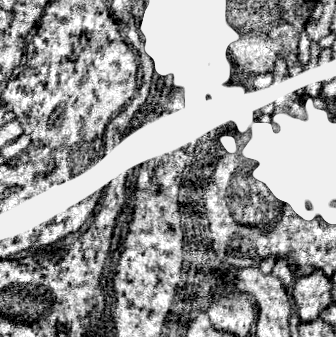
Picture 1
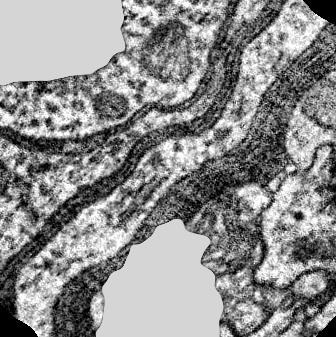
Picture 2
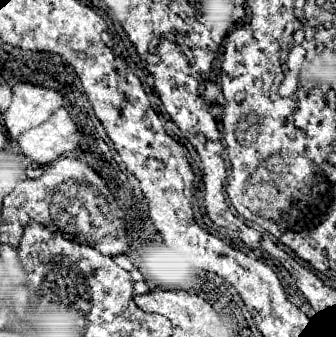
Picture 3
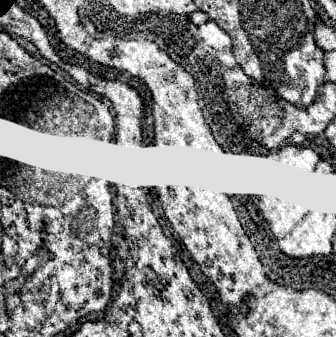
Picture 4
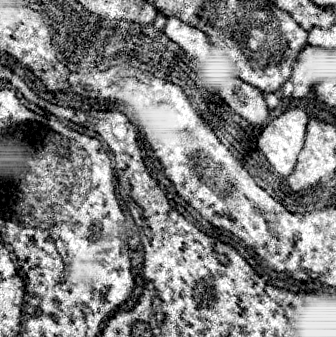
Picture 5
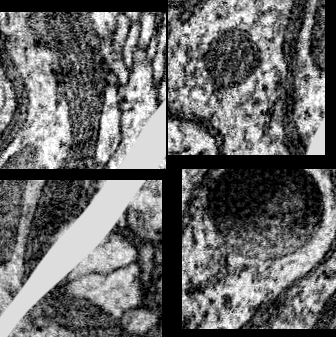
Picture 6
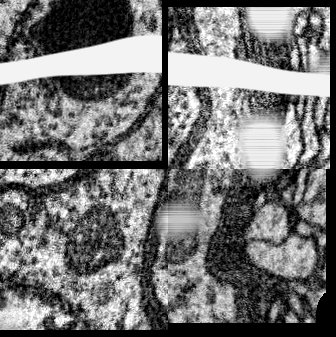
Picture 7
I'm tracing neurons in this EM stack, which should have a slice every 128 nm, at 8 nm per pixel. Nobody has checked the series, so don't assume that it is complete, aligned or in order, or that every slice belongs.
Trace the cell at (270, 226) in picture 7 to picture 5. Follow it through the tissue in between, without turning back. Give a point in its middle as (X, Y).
(281, 138)

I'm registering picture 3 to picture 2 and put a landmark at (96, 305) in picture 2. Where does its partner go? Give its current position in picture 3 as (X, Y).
(47, 72)

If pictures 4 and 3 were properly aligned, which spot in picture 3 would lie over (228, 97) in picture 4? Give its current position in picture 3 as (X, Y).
(107, 221)

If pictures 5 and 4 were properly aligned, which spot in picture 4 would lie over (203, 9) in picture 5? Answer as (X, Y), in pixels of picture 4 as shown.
(244, 8)

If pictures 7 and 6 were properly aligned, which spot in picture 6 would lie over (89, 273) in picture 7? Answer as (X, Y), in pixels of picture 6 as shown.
(233, 77)

